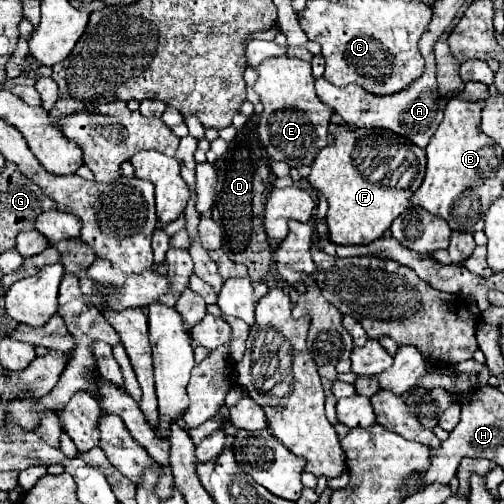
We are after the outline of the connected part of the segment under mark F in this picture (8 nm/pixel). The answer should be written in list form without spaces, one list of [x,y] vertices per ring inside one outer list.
[[[332,124],[334,144],[322,148],[314,162],[310,164],[308,184],[328,200],[328,216],[326,224],[330,230],[330,240],[334,244],[370,244],[378,240],[392,224],[396,216],[410,208],[410,196],[418,190],[426,170],[424,148],[410,144],[410,140],[402,140],[402,136],[390,130],[378,128],[358,128],[348,130],[342,124]]]

